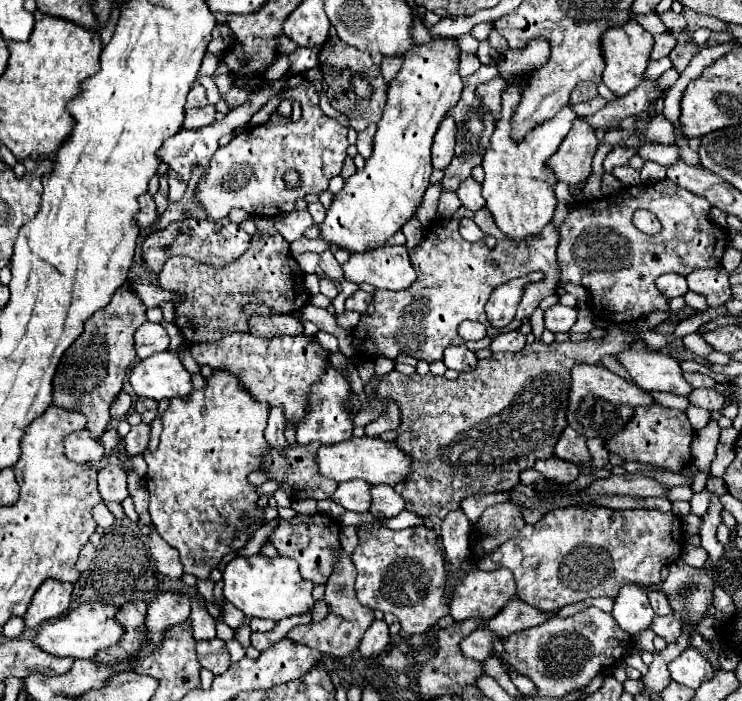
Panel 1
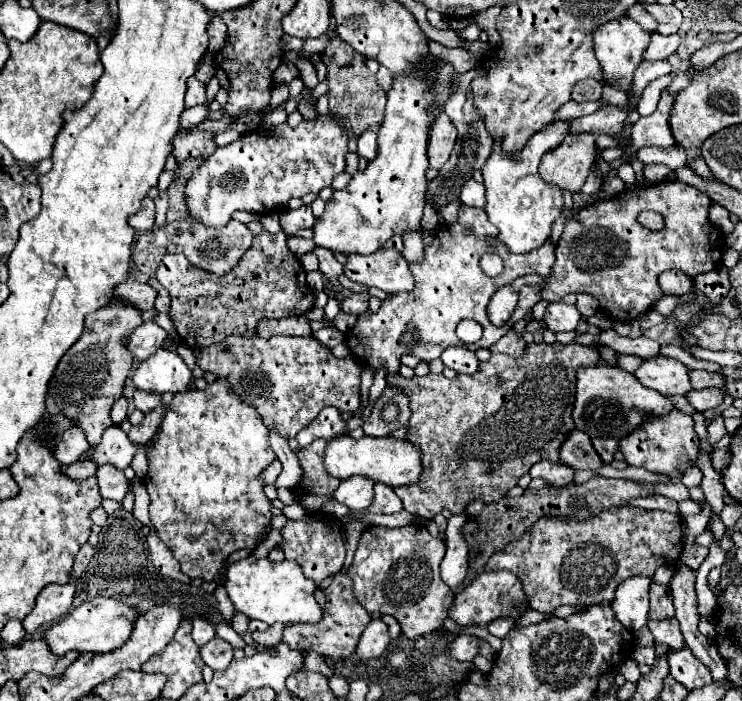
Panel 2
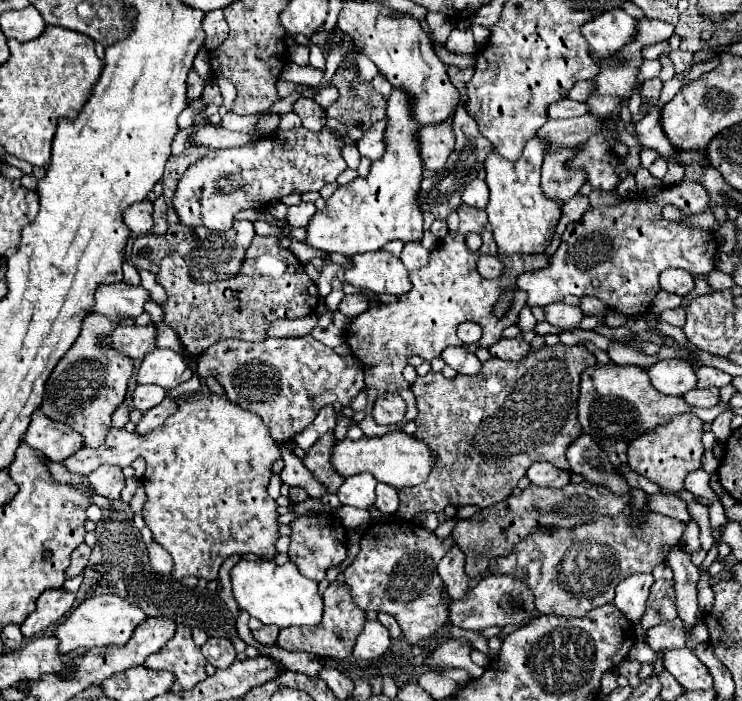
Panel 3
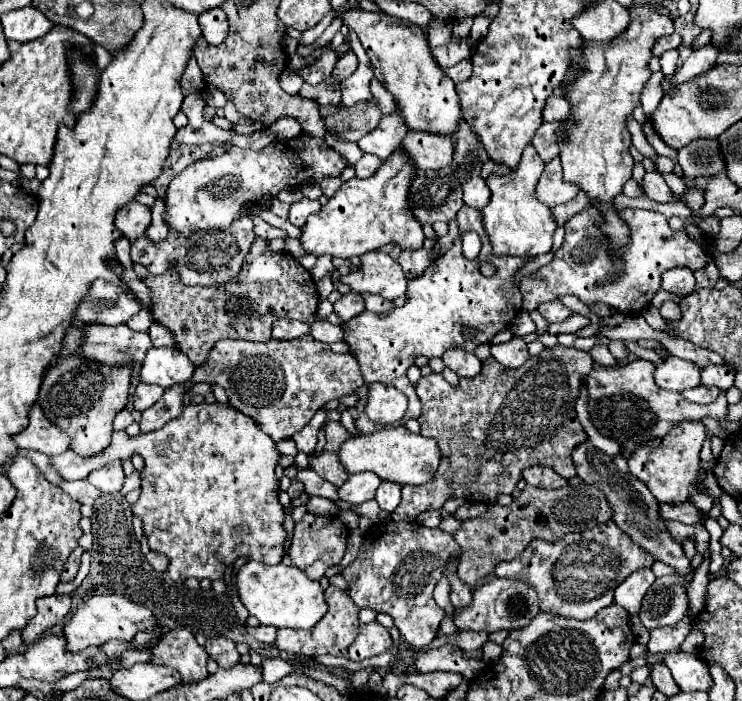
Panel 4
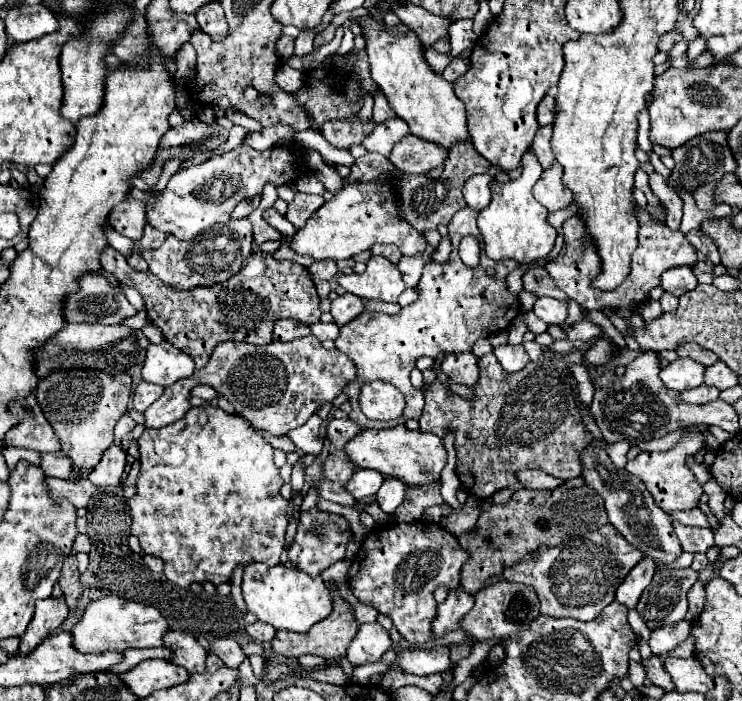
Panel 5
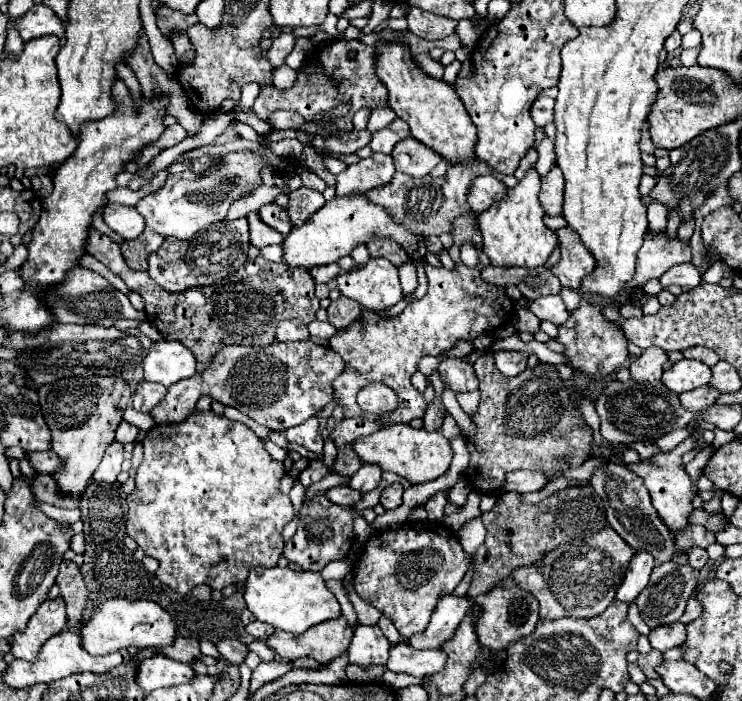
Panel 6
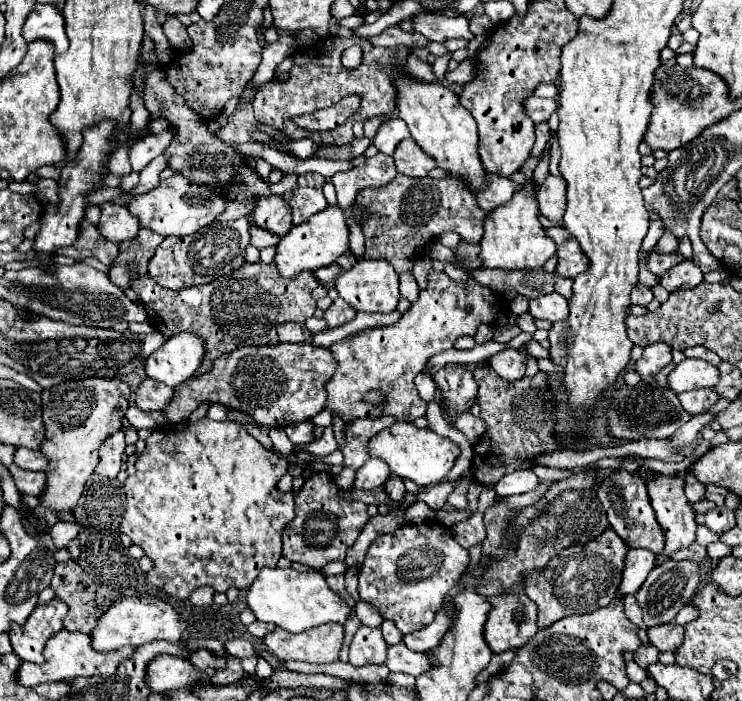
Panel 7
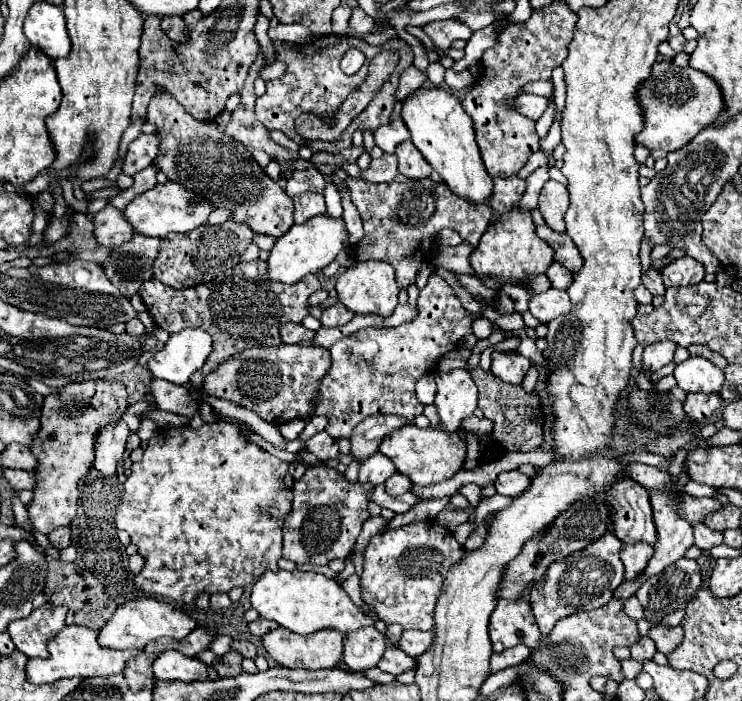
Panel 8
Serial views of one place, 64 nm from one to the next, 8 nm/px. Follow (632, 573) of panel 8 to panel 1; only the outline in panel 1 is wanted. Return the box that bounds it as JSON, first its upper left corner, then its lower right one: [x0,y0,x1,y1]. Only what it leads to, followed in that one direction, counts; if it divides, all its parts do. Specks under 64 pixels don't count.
[612,584,654,636]

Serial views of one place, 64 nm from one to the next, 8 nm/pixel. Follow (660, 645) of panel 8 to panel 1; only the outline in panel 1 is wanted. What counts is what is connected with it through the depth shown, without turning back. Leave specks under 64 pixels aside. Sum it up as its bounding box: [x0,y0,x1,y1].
[652,616,682,644]

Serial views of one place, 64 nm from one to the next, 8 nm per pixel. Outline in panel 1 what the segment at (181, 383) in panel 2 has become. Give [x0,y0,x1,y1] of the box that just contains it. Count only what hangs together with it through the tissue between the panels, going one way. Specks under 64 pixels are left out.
[130,350,192,400]

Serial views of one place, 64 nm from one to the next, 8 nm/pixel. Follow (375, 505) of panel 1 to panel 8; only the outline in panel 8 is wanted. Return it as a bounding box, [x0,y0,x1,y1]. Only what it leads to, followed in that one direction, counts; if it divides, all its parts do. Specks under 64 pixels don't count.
[386,472,412,496]

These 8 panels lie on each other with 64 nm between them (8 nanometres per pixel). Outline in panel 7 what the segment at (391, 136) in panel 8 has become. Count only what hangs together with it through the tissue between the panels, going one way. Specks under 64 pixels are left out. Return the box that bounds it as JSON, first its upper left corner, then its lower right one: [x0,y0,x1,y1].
[374,118,410,154]

